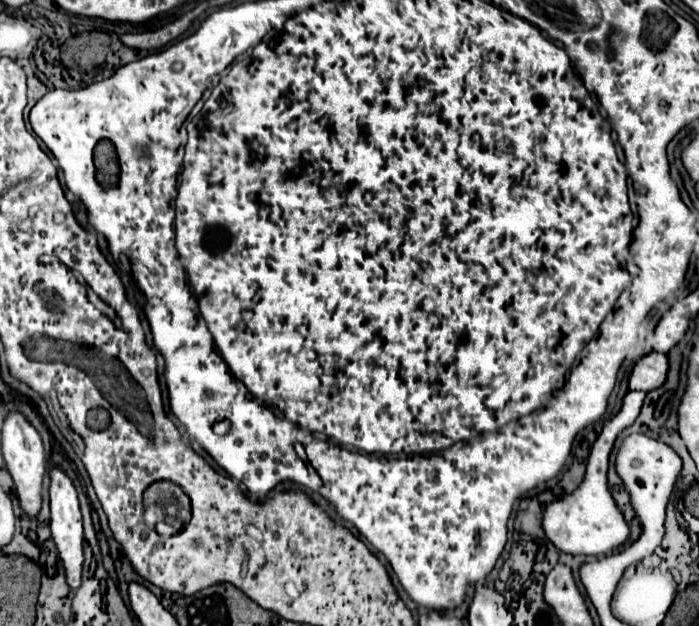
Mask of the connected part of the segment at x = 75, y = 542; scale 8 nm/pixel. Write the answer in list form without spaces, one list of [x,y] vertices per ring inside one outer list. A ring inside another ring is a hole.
[[[51,466],[51,536],[59,550],[59,558],[65,566],[67,584],[71,590],[77,590],[81,586],[81,574],[83,574],[83,520],[79,510],[79,500],[73,482],[65,476],[65,472],[57,466]]]

